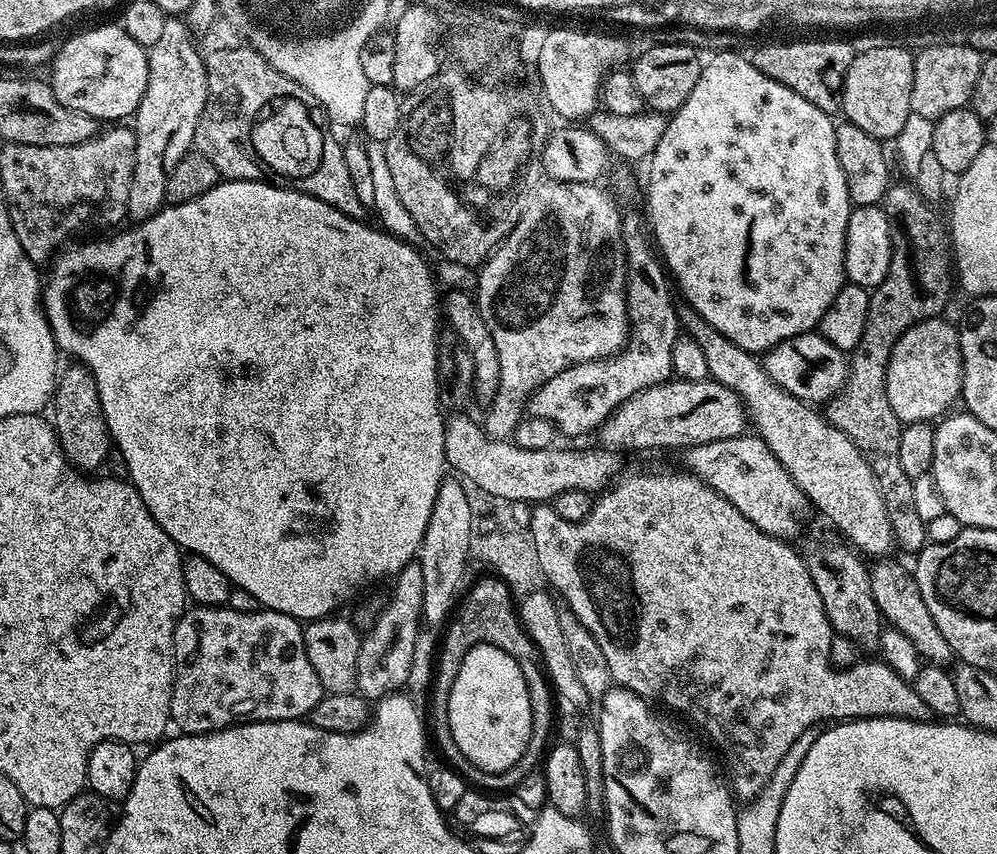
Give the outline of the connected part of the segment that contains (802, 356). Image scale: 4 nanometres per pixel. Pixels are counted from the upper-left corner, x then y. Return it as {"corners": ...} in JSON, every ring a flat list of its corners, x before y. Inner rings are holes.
{"corners":[[813,330,803,332,794,338,786,338,782,342,778,342,763,353,762,363,766,374,776,385,782,390,786,390,794,398,804,401,811,406,824,406,828,401,840,393,842,386,848,377,849,357,842,350,838,350,838,346,834,346,830,342,826,342,826,338,821,336,819,331]]}

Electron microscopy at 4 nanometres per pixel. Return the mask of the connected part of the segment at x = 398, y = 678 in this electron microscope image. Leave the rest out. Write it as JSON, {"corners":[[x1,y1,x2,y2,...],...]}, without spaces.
{"corners":[[420,562,408,563,396,574,392,583,394,586,389,600,385,601,382,611,360,642,357,689,363,698,372,702,393,695,407,682,414,664,418,632,423,623,424,579]]}

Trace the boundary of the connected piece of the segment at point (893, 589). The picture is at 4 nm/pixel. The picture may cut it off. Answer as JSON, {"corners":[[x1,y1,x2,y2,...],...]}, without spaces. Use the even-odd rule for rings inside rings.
{"corners":[[884,558,873,563,868,573,870,590,881,617,891,627,897,628,899,632,904,634,915,646,917,655,925,661,944,662,947,656,953,655,952,647,946,642,946,638,942,638,942,634,934,626,934,620,930,618,926,604,922,602,922,594,916,585,915,575,909,569,907,572,902,565,891,564,890,561,891,559]]}

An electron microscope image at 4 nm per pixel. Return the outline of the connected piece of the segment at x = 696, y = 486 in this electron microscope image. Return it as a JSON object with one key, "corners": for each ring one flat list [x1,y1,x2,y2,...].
{"corners":[[687,470,680,472,636,472,633,476,621,475,611,486,595,497,590,514,584,520,567,520,556,513,555,507,548,502,540,502,533,507,528,531,532,533,534,547,538,554,540,575,553,593,564,595,563,603,567,611,576,616,597,640,605,655,613,681,619,687,628,688,638,696,645,698,654,695,668,708,689,716,706,735,712,739,714,747,720,751,724,764,728,767,727,783,730,792,737,801,747,802,767,784,768,779,779,766,780,759,789,750,790,744,812,723,843,722,845,720,865,720,875,716,886,718,902,718,914,722,926,722,933,719,930,706,914,694,911,683,904,680,890,666,879,658,873,660,857,659,848,668,838,668,830,658,830,642,833,630,824,613,822,598,818,598,818,590,810,578,804,565,804,557,791,547,791,543,779,540,776,536,766,534,750,522,722,494,718,494,710,486,706,486,698,477]]}

